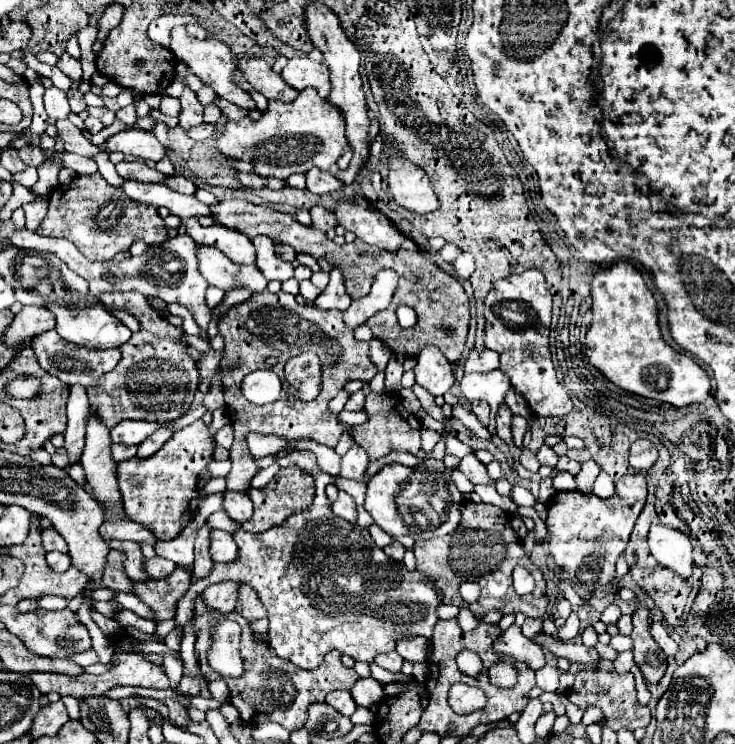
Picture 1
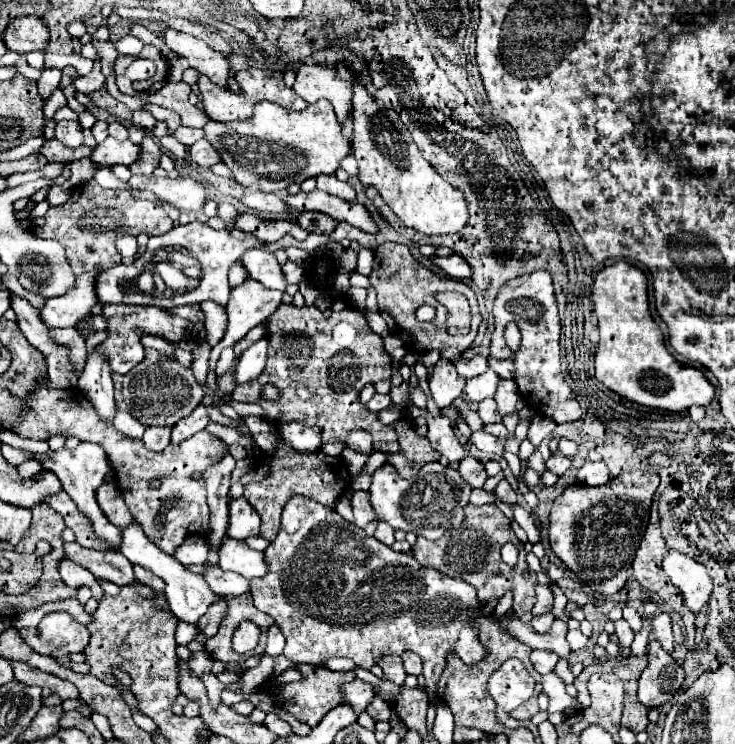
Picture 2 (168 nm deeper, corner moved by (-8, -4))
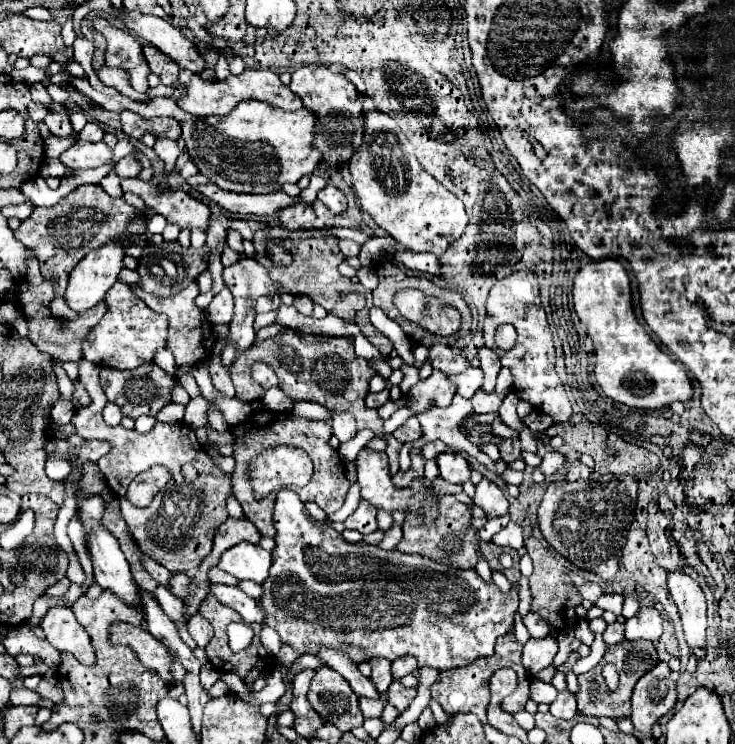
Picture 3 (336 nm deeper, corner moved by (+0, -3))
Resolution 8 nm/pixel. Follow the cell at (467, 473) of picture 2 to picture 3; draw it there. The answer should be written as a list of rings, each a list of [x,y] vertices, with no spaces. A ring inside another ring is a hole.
[[[446,449],[444,453],[440,453],[436,457],[436,463],[438,463],[438,469],[440,469],[440,477],[448,483],[466,483],[470,479],[468,461],[452,449]]]

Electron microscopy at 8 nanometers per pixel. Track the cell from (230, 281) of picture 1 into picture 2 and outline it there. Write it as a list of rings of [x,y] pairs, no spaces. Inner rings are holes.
[[[244,280],[242,284],[230,290],[230,300],[226,304],[228,312],[228,328],[218,346],[210,352],[210,370],[216,368],[218,356],[224,348],[234,346],[248,330],[262,324],[280,304],[282,292],[264,288],[264,284],[256,284],[256,280]]]

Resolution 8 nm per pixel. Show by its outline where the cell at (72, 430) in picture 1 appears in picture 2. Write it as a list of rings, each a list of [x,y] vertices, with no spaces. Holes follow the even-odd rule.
[[[80,442],[74,450],[58,450],[58,452],[48,452],[48,454],[34,454],[36,460],[40,460],[44,464],[46,470],[54,472],[64,490],[68,492],[68,496],[76,502],[78,510],[82,514],[86,514],[92,524],[94,524],[94,532],[100,540],[106,540],[110,542],[114,548],[120,548],[120,528],[116,528],[114,524],[108,522],[108,518],[104,516],[104,512],[98,508],[96,504],[96,498],[94,498],[94,490],[104,482],[106,478],[106,472],[110,470],[108,468],[108,458],[106,458],[106,452],[100,448],[100,444],[92,444],[92,442]]]

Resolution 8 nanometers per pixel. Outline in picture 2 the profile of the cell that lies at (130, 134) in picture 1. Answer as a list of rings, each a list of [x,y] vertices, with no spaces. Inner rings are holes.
[[[106,138],[102,144],[98,144],[92,152],[92,162],[100,166],[114,166],[114,164],[126,164],[130,166],[142,156],[142,146],[132,144],[132,140],[116,140],[116,138]]]

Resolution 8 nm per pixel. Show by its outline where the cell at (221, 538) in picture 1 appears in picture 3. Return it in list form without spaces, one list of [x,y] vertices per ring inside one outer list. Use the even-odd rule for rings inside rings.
[[[238,543],[222,555],[218,567],[242,581],[248,579],[262,585],[272,567],[272,553],[254,543]]]

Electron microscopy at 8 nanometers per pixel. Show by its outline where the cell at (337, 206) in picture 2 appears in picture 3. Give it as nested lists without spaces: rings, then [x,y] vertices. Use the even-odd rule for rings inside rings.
[[[212,183],[198,185],[196,187],[204,197],[220,205],[228,213],[240,213],[240,215],[274,215],[280,209],[300,203],[300,197],[290,197],[284,191],[268,193],[268,195],[244,195],[244,193],[228,193]]]

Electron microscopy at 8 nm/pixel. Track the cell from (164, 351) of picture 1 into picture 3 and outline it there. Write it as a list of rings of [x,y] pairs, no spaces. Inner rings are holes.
[[[146,363],[132,371],[102,367],[100,369],[100,385],[102,385],[108,401],[116,403],[122,409],[122,415],[136,419],[140,415],[154,417],[166,403],[170,403],[170,391],[174,385],[174,377],[164,373],[156,363]]]

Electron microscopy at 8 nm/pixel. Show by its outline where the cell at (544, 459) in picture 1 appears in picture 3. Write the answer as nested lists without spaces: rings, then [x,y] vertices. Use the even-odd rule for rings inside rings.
[[[548,451],[542,459],[542,465],[540,465],[540,471],[544,473],[544,477],[552,477],[556,475],[562,467],[566,467],[566,459],[560,451]]]

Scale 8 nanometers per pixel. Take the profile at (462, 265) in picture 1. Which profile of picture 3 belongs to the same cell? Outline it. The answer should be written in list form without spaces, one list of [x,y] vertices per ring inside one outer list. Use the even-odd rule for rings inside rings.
[[[402,251],[402,265],[410,271],[418,273],[430,273],[436,275],[440,271],[440,261],[430,255],[430,253],[412,253],[412,251]]]

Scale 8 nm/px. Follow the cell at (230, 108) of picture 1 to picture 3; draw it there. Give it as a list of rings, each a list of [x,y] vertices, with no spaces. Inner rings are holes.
[[[244,69],[242,75],[230,75],[228,79],[220,81],[204,81],[202,77],[194,75],[192,71],[180,71],[178,75],[180,83],[186,87],[186,93],[176,97],[176,103],[180,109],[184,109],[186,113],[190,115],[196,115],[196,117],[208,117],[208,115],[224,115],[228,111],[232,111],[232,107],[236,107],[240,101],[246,101],[246,99],[256,99],[256,101],[264,101],[268,105],[274,105],[274,107],[282,107],[282,109],[302,109],[302,99],[298,95],[294,95],[290,91],[290,87],[286,87],[278,75],[270,69]]]

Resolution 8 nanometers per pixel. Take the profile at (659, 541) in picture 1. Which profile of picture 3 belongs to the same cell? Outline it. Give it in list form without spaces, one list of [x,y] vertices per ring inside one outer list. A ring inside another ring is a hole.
[[[670,573],[668,575],[668,589],[678,605],[684,637],[688,647],[694,655],[706,655],[706,599],[700,585],[684,575],[684,573]]]

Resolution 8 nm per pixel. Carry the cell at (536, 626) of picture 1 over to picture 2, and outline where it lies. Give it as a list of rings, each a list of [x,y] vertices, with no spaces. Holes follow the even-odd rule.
[[[542,614],[542,616],[536,616],[536,618],[532,618],[532,622],[530,622],[530,626],[536,630],[536,632],[548,632],[550,630],[550,626],[552,626],[552,622],[554,622],[556,618],[554,618],[554,614]]]

